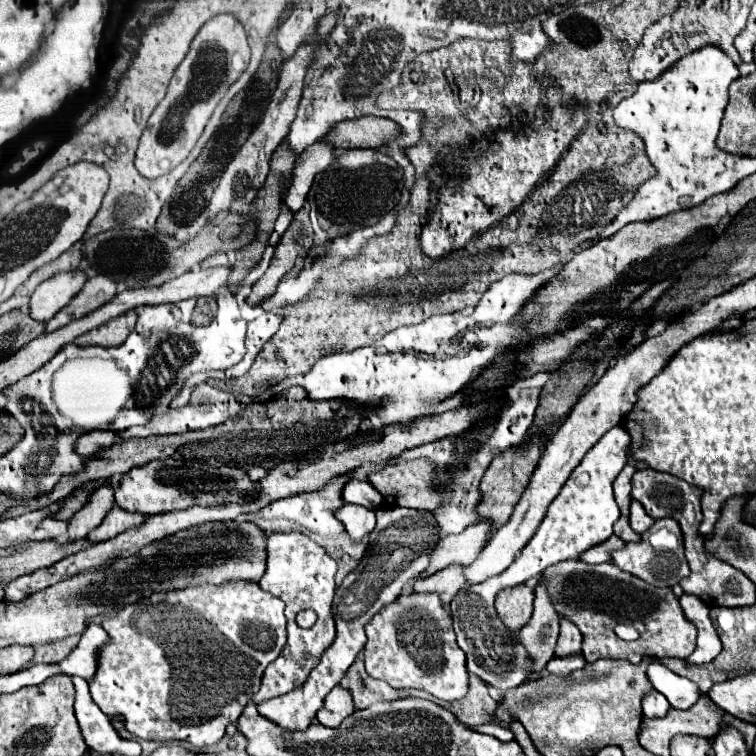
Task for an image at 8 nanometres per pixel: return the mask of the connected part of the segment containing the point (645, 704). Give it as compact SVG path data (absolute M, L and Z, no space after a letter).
M657 691L647 694L642 700L643 714L648 718L664 717L670 708L666 697Z

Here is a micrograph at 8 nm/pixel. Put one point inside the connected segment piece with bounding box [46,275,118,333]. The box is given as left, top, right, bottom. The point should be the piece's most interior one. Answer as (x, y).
(97, 290)

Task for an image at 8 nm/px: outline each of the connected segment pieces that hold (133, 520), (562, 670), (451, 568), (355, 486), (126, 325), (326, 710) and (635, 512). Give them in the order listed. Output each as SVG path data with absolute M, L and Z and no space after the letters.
M112 507L104 521L100 523L100 527L92 529L88 533L88 541L90 543L100 543L100 541L108 541L112 537L116 537L118 533L126 531L126 529L132 529L132 527L138 527L140 523L144 521L144 517L140 513L130 513L130 511L124 511L124 509L118 509L118 507Z
M574 653L574 655L568 655L568 657L552 657L546 665L546 669L554 675L568 675L580 667L584 667L586 661L580 653Z
M448 565L444 571L436 571L432 575L420 577L414 583L414 591L416 593L428 593L428 591L436 591L442 597L442 603L448 605L452 601L452 595L456 595L456 591L460 591L466 585L466 575L464 575L464 565Z
M350 479L344 485L342 501L364 505L368 509L378 509L380 507L380 495L376 497L376 491L372 491L372 487L368 487L368 481L358 481L358 479Z
M126 311L114 319L110 319L108 323L80 335L78 339L74 339L76 345L100 345L100 347L118 347L126 341L126 337L132 333L136 325L136 313L134 311Z
M334 687L326 695L322 709L316 713L316 719L324 727L338 727L352 713L354 713L354 703L352 703L350 691L342 689L342 687Z
M634 503L630 505L630 527L636 531L636 533L644 533L648 531L648 527L654 523L652 517L646 515L644 509L640 509L640 503Z

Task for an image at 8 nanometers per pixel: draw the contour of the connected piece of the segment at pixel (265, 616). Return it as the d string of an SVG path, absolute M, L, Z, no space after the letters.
M226 581L226 585L196 585L196 587L186 587L186 589L174 589L166 593L152 593L150 597L140 599L138 603L124 605L114 617L104 615L102 623L104 631L108 633L110 641L104 643L98 649L98 667L92 679L88 679L90 685L90 695L92 701L110 717L110 719L120 719L134 737L138 739L150 739L150 741L190 741L192 745L212 745L222 739L226 733L228 723L236 723L242 709L246 703L252 699L254 691L258 691L262 673L268 667L270 661L274 661L284 643L286 643L286 617L284 617L284 601L274 597L272 593L266 593L260 589L260 585L252 581Z

